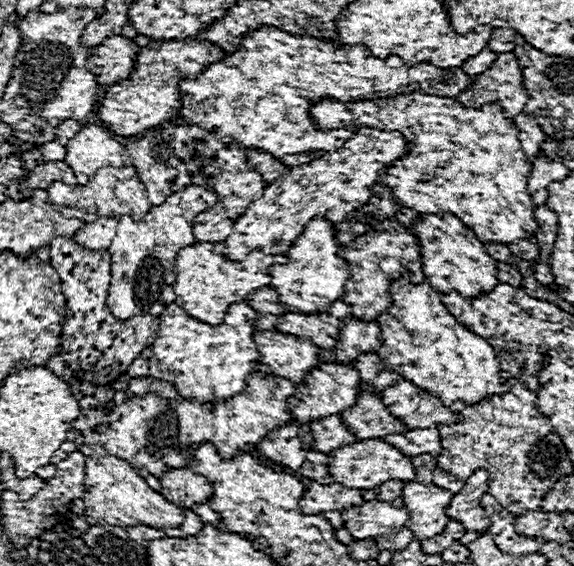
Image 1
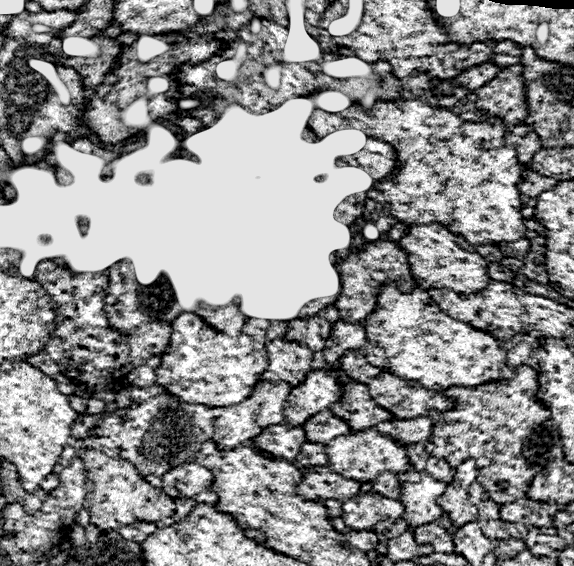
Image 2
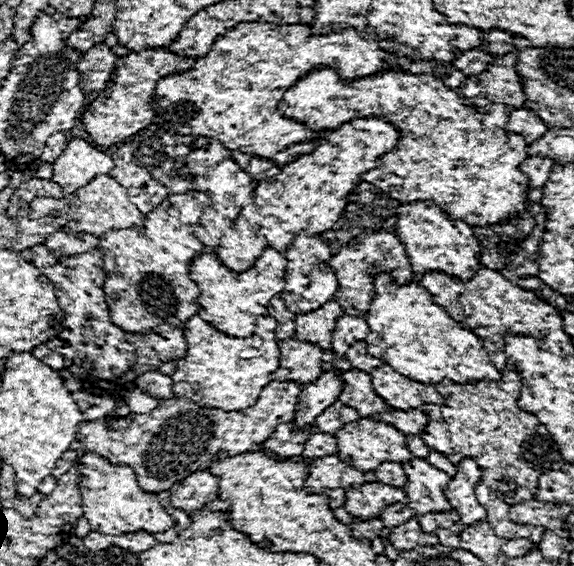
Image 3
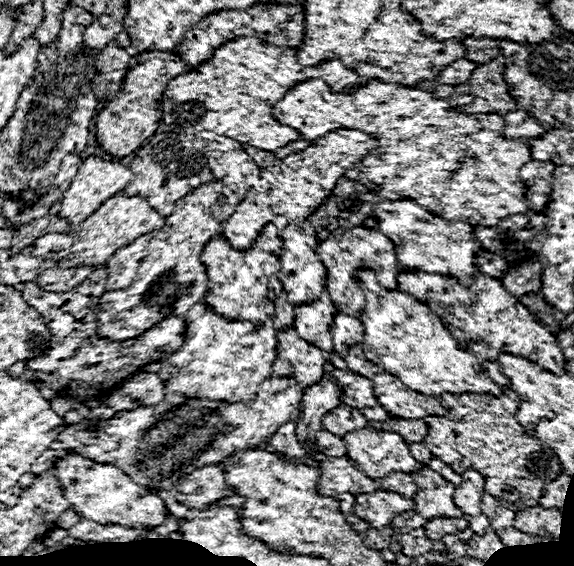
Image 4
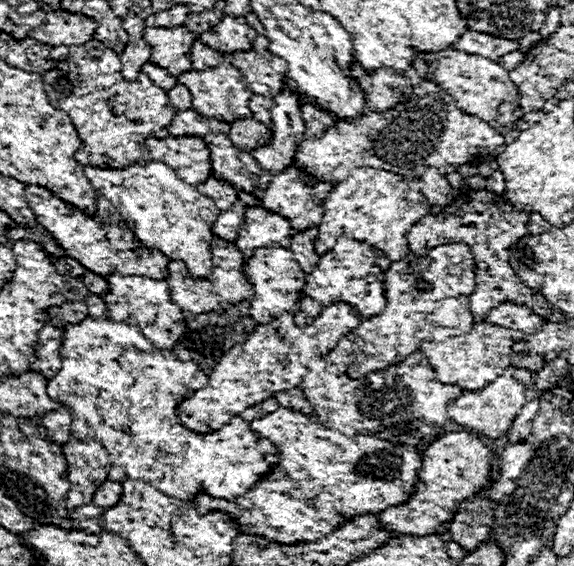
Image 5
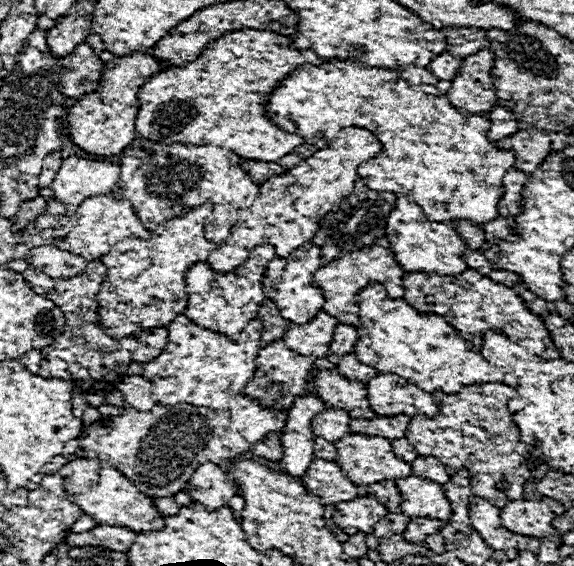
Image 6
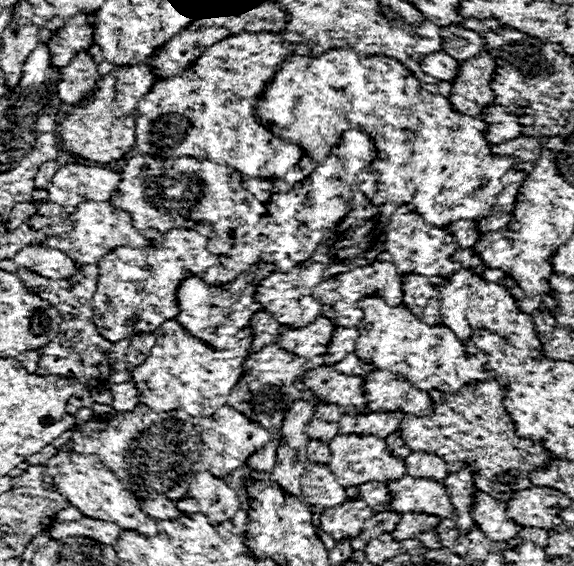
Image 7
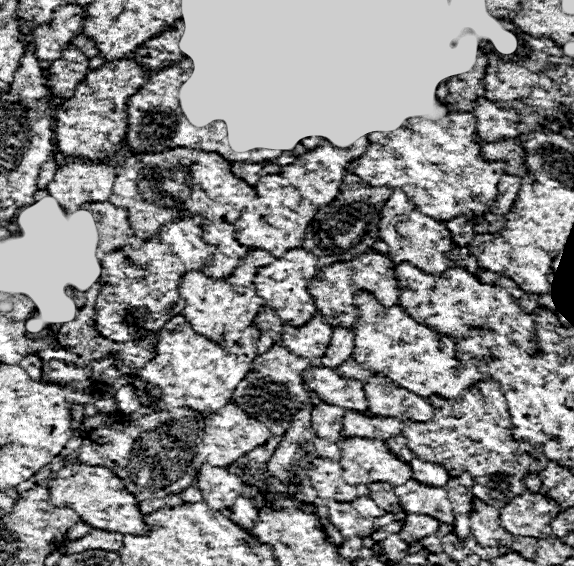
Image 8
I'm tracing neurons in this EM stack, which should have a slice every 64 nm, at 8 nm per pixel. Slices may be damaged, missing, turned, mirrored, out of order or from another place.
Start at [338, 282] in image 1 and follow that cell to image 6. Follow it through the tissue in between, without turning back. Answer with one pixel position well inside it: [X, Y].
[290, 281]

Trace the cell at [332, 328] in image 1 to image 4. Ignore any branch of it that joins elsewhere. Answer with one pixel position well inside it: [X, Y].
[316, 325]

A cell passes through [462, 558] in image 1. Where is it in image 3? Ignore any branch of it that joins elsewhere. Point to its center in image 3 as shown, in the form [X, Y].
[451, 539]

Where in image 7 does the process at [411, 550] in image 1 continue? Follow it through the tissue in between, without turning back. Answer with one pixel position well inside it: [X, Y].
[383, 548]

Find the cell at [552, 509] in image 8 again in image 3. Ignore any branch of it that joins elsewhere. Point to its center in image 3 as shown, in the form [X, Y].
[548, 516]

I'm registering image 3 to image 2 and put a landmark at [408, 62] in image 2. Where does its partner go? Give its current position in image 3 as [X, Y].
[416, 38]

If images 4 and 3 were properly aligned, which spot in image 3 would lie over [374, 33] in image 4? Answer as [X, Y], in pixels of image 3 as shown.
[386, 5]

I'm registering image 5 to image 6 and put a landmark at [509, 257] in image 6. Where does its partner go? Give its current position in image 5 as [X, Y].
[67, 286]

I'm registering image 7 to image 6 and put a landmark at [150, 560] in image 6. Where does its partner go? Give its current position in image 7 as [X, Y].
[147, 562]

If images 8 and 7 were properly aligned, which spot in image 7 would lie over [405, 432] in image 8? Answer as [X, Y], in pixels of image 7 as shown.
[401, 428]

